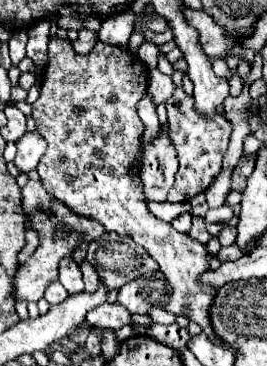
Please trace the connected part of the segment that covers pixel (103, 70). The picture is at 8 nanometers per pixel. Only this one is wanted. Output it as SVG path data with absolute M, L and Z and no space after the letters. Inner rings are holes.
M57 36L49 40L49 62L45 64L45 72L39 76L41 94L33 104L33 112L31 112L37 122L35 130L47 142L47 152L43 154L37 166L43 188L59 202L63 202L71 212L99 220L105 230L117 232L119 236L129 236L133 238L133 242L141 244L149 252L149 256L159 264L159 270L165 274L165 278L171 284L171 298L167 304L167 312L175 316L185 314L189 320L197 322L203 328L203 332L209 336L211 342L231 350L215 336L209 322L209 308L215 296L215 288L199 282L199 276L205 270L209 270L209 256L205 246L177 232L171 224L155 218L147 208L141 178L131 178L131 164L139 162L139 156L141 156L139 142L145 130L135 106L147 92L147 76L149 76L147 66L137 56L133 56L127 48L111 46L105 42L97 42L87 56L77 56L77 58L75 56L77 54L73 52L71 42L63 42Z

